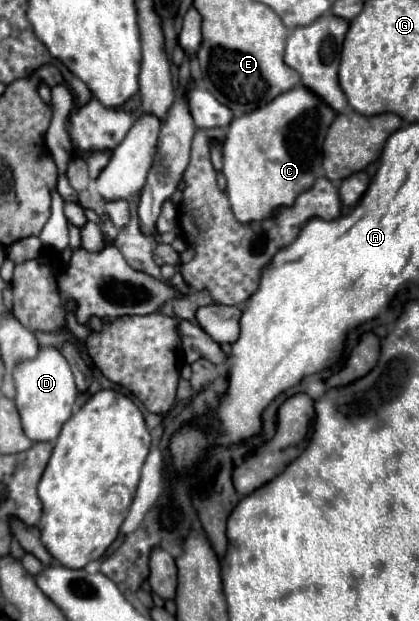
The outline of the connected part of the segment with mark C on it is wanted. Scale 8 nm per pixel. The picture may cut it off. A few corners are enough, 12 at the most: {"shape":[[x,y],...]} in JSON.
{"shape":[[297,87],[223,141],[239,223],[275,217],[323,177],[337,113]]}

